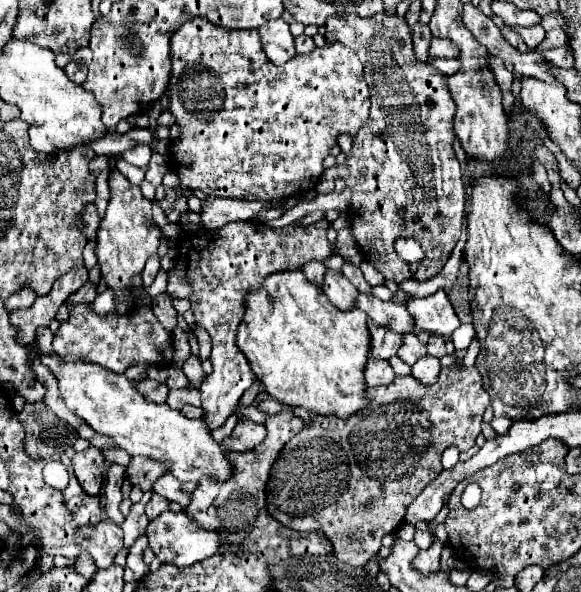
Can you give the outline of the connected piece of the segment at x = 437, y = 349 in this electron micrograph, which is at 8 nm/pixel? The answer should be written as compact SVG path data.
M430 335L428 339L428 355L432 357L444 357L446 355L446 339L444 337L436 337L436 335Z

